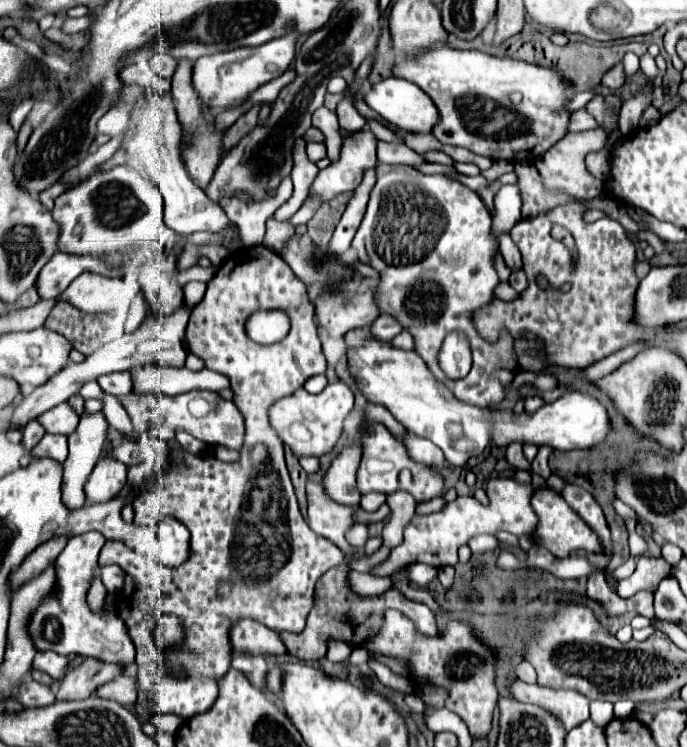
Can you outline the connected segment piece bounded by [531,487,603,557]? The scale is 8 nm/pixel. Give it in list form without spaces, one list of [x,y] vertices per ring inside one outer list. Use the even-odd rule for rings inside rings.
[[[539,489],[533,493],[531,505],[539,517],[539,525],[535,531],[535,543],[547,547],[553,555],[557,557],[569,557],[569,553],[573,549],[585,549],[585,551],[603,551],[601,541],[597,541],[597,535],[583,523],[583,519],[565,503],[565,499],[561,499],[559,493],[551,491],[551,489]]]

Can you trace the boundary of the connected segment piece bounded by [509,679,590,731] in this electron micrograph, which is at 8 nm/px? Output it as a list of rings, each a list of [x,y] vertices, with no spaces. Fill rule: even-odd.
[[[515,679],[509,685],[509,691],[521,703],[533,703],[559,715],[567,731],[590,719],[589,699],[577,691],[549,689],[537,683],[525,683],[521,679]]]

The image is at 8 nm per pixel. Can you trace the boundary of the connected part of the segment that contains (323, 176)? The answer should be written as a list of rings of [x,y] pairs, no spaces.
[[[359,131],[343,139],[341,157],[337,163],[319,171],[313,191],[321,195],[323,203],[343,191],[355,191],[363,181],[363,173],[377,165],[375,135],[371,131]]]

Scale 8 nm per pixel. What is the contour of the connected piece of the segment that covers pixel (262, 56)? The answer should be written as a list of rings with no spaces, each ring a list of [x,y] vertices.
[[[289,31],[283,37],[271,39],[259,47],[241,47],[209,57],[201,57],[193,65],[193,89],[197,91],[199,99],[203,105],[211,109],[227,109],[227,107],[237,107],[249,99],[253,91],[257,91],[261,85],[269,83],[271,79],[277,79],[283,75],[289,65],[295,59],[295,43],[297,43],[297,33]]]

